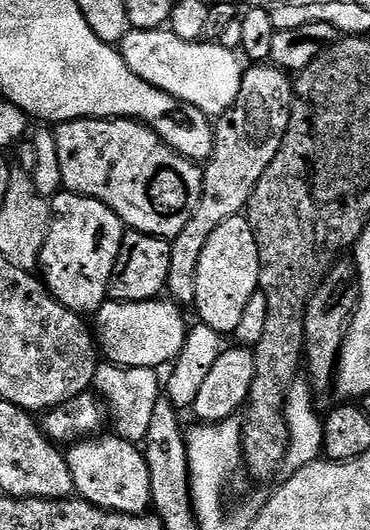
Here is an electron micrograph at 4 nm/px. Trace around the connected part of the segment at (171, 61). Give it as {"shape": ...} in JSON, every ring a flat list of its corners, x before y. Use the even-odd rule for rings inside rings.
{"shape":[[136,28,127,31,117,47,133,74,157,86,157,90,165,90,165,94,201,110,209,118,220,117,237,101,245,64,234,51,218,42,190,44,170,30,154,28,146,32]]}

